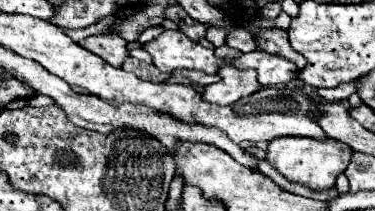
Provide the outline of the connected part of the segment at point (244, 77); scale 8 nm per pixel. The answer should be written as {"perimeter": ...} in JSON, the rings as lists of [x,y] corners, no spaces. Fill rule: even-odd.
{"perimeter":[[[223,65],[219,69],[219,75],[223,79],[219,83],[207,85],[203,99],[209,103],[217,105],[231,105],[239,101],[241,97],[247,97],[255,91],[259,91],[263,85],[257,81],[257,71],[255,69],[237,69],[233,65]]]}

